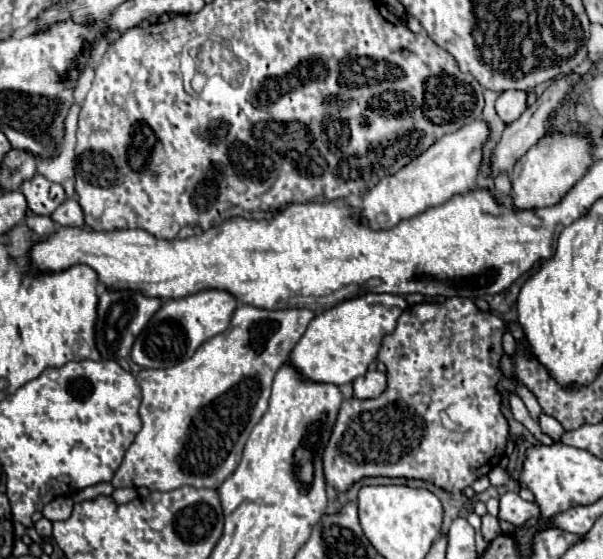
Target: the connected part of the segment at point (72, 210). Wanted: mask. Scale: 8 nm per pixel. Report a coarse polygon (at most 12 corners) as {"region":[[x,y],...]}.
{"region":[[64,201],[52,215],[56,225],[84,227],[78,201]]}

